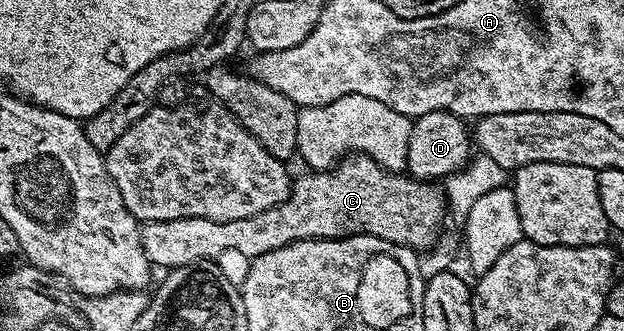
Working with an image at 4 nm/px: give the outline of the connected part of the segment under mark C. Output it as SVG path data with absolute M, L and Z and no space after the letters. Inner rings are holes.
M361 152L341 159L333 168L321 172L306 172L303 178L293 179L290 194L278 206L268 208L256 216L244 220L204 220L203 218L181 218L148 222L141 227L142 247L151 267L193 266L207 260L218 260L221 254L243 254L246 260L284 248L299 238L328 238L335 232L371 234L380 240L388 240L397 246L406 246L415 252L429 251L439 241L442 221L448 217L447 199L441 185L433 181L422 181L406 172L386 170L379 162Z

